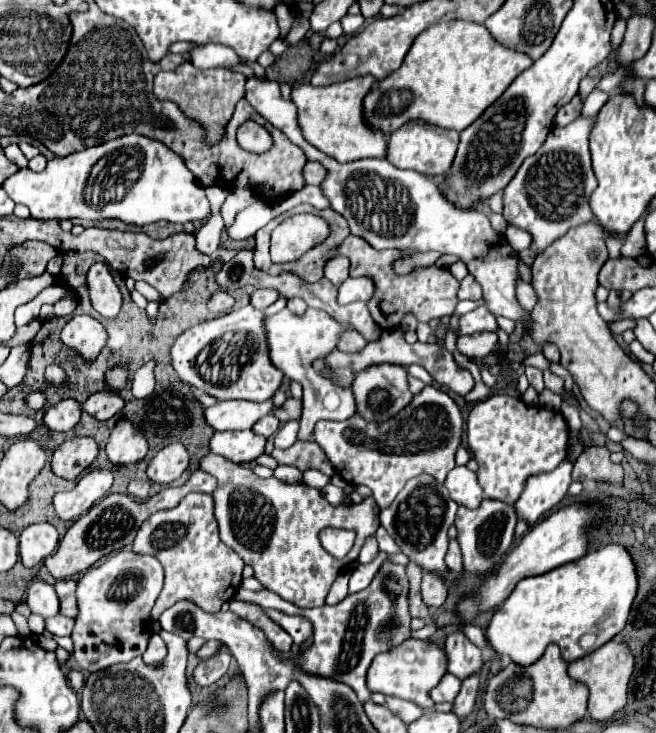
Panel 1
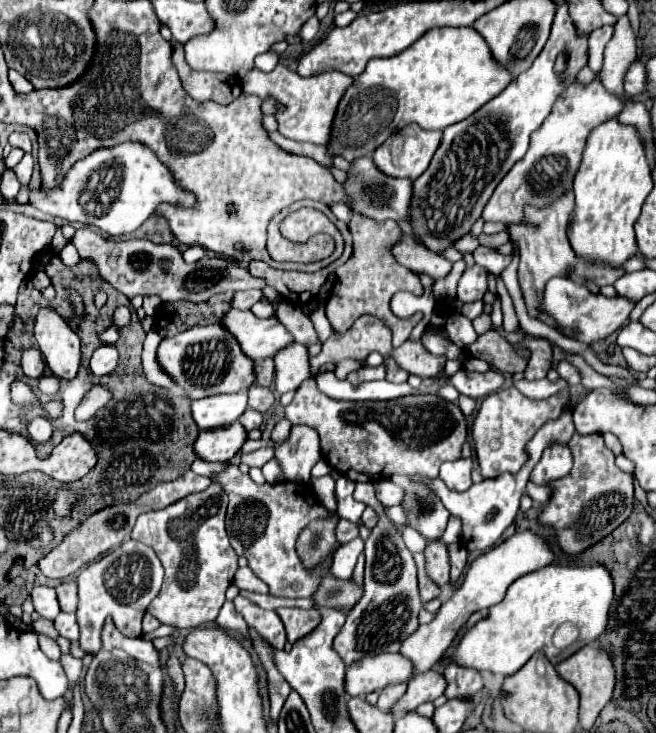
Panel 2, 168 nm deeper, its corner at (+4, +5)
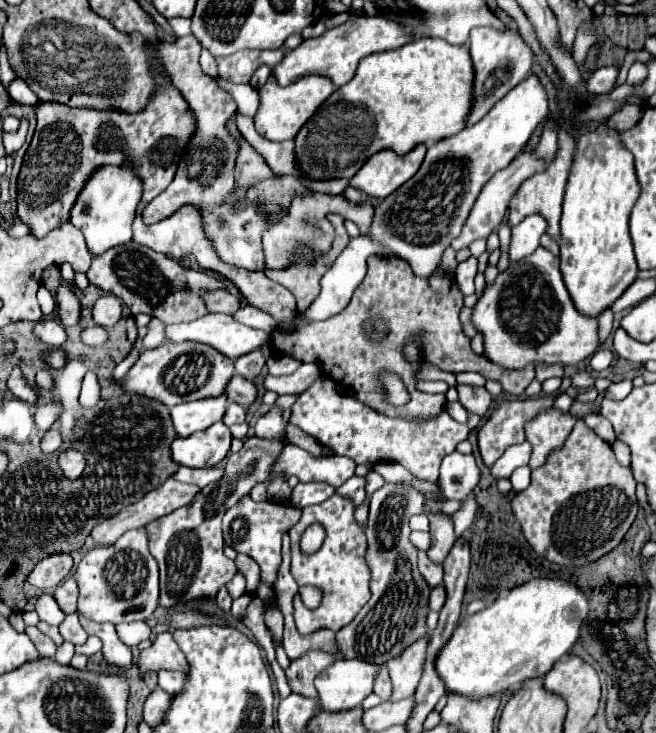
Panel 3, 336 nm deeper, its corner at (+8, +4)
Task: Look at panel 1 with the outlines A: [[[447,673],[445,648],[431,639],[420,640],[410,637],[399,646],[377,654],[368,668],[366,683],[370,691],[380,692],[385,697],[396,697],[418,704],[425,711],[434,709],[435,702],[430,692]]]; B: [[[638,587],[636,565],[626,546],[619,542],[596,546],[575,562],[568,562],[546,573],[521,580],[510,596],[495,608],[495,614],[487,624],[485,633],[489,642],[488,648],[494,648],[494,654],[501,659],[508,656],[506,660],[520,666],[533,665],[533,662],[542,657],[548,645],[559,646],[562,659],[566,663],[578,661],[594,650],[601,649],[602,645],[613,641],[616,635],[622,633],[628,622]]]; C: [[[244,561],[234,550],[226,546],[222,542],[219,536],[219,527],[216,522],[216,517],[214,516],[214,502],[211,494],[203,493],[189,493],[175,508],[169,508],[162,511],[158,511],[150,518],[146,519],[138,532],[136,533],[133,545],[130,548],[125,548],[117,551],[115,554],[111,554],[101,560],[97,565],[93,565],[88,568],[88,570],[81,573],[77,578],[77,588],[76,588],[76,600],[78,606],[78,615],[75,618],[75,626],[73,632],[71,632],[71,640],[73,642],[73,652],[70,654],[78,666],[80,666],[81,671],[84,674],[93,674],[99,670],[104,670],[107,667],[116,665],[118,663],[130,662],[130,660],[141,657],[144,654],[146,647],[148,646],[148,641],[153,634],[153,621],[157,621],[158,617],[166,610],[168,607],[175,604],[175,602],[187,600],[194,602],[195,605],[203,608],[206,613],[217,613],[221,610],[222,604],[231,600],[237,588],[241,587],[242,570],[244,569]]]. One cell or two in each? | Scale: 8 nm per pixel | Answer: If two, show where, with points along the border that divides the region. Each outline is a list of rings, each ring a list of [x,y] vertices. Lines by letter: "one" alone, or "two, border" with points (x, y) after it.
A: one
B: one
C: two, border (131, 546), (138, 553), (153, 555), (161, 563), (164, 578), (150, 611), (153, 620)

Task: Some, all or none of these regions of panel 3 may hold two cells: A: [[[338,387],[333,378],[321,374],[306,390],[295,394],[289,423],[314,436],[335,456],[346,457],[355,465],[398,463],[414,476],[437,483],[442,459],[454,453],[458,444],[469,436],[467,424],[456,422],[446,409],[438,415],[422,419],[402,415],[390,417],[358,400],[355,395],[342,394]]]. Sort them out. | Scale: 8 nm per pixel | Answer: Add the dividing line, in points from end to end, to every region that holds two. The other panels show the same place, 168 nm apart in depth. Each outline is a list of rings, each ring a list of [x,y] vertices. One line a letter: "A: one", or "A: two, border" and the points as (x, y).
A: one

